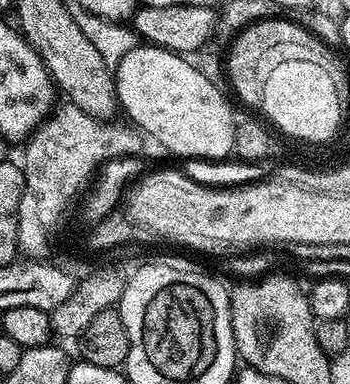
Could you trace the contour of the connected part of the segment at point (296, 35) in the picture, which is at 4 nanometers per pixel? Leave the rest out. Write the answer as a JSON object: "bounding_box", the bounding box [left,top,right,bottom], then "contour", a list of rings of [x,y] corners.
{"bounding_box":[224,16,327,107],"contour":[[[281,16],[254,22],[240,31],[229,43],[230,59],[225,59],[224,70],[228,75],[229,85],[232,90],[234,86],[239,100],[247,102],[250,106],[257,107],[261,103],[262,89],[268,76],[272,76],[272,68],[276,68],[276,64],[284,64],[303,52],[310,56],[322,56],[318,54],[327,53],[327,45],[306,27],[299,25],[297,21],[285,20],[286,18]]]}

